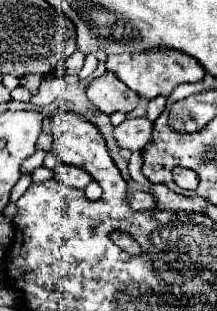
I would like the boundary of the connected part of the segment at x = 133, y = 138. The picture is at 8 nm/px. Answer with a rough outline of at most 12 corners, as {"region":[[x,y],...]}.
{"region":[[145,117],[125,119],[113,129],[117,145],[141,151],[153,123]]}

